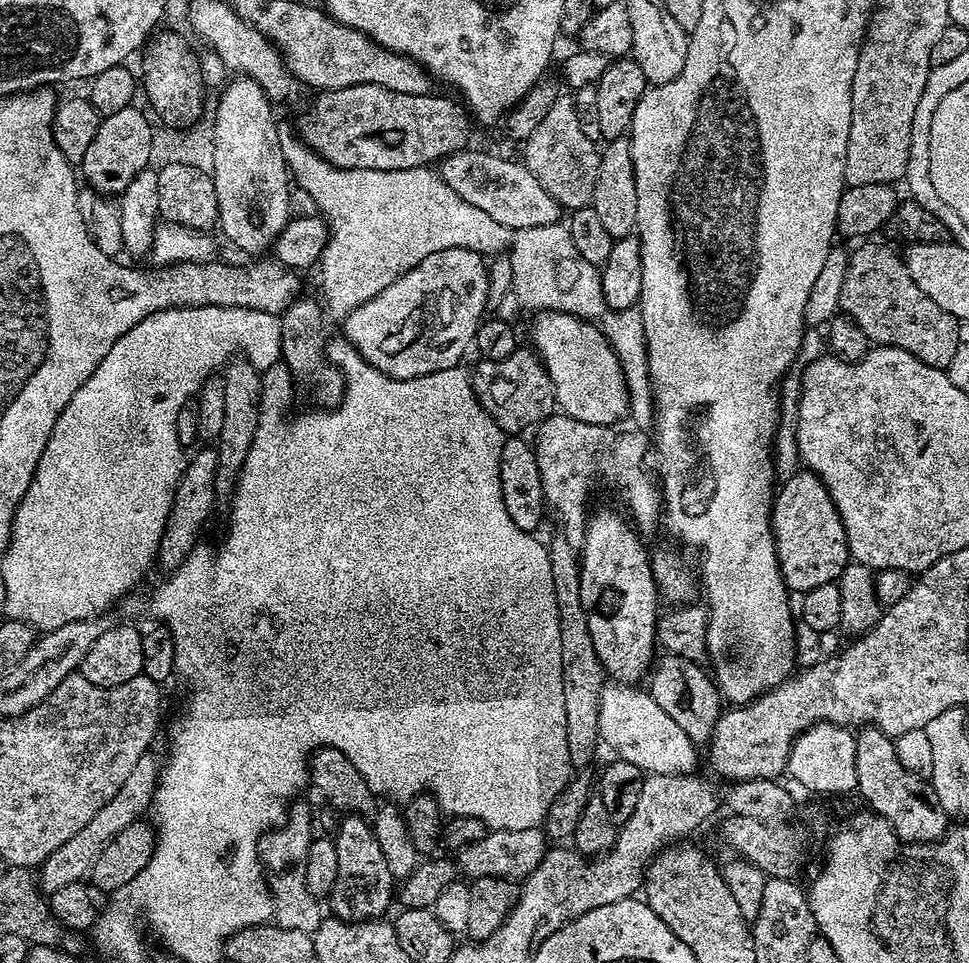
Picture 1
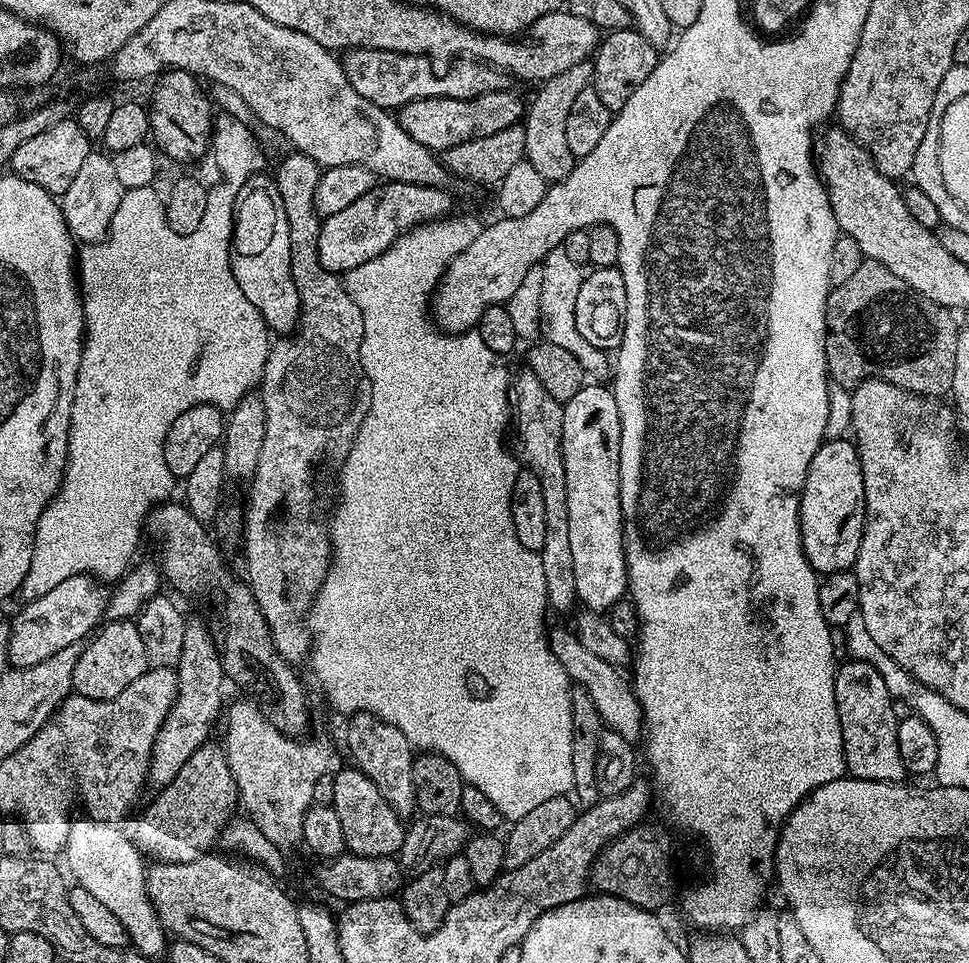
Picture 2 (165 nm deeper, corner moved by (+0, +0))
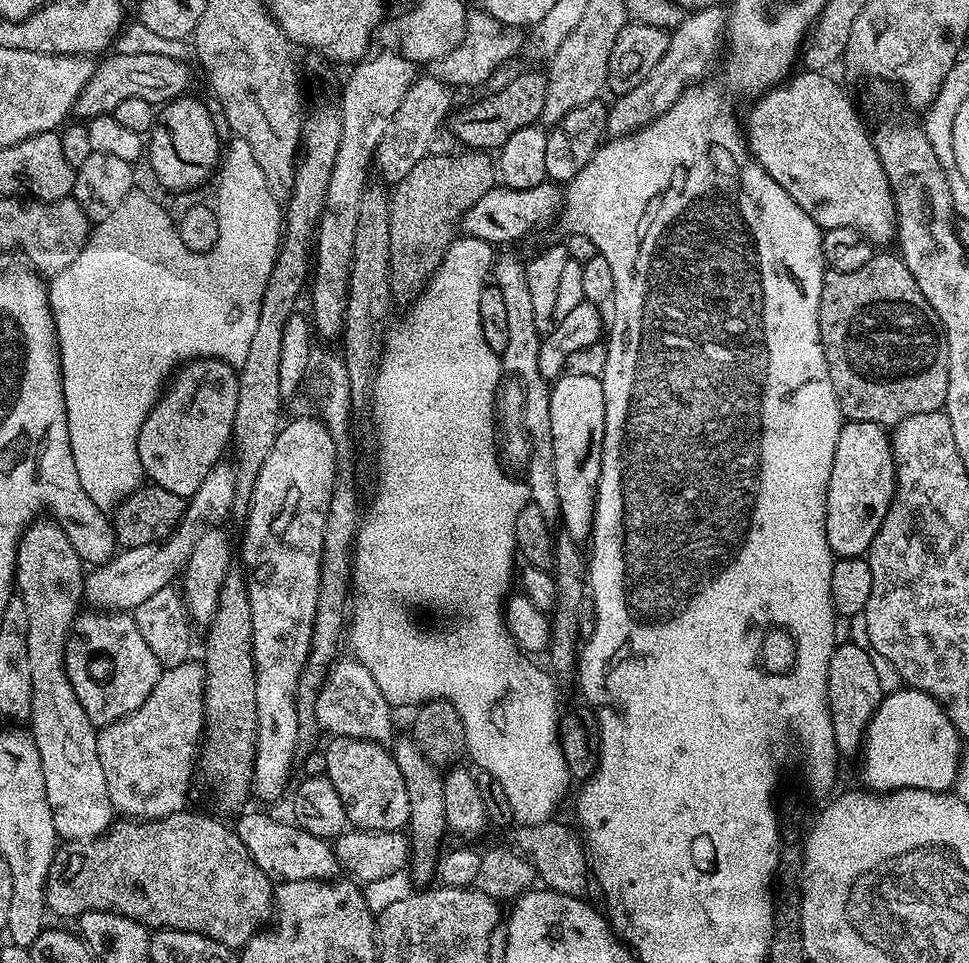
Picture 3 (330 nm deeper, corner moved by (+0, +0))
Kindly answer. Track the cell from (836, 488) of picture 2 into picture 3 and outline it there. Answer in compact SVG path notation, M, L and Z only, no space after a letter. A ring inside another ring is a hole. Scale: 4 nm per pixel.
M850 420L841 423L840 433L838 434L838 446L834 446L834 462L830 466L830 480L828 489L826 490L826 522L824 529L826 530L826 542L830 542L833 553L837 557L841 556L864 556L868 547L874 542L874 536L878 529L882 526L882 522L886 518L888 508L892 504L892 495L896 493L896 460L892 456L892 441L885 429L874 422L858 422Z

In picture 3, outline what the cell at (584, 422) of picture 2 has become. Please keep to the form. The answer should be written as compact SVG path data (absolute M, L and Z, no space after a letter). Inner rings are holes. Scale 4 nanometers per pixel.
M564 374L551 385L549 394L550 433L553 434L554 450L554 482L558 486L558 506L560 507L559 523L564 523L563 531L577 542L584 542L592 535L592 523L596 513L596 491L602 470L602 454L604 453L604 431L606 430L606 398L604 397L604 382L601 377L587 376L586 374Z

